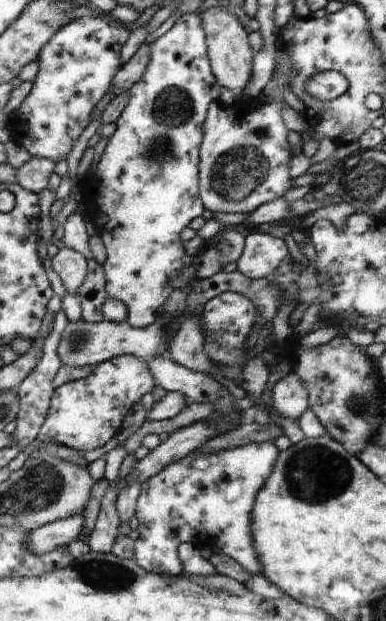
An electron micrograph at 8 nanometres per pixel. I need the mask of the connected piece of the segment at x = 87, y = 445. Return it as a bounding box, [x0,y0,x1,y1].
[37,355,155,451]

